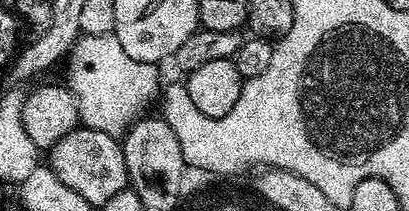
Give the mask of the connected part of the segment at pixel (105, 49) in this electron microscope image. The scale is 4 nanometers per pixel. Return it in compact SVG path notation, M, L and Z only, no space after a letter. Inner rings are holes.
M79 35L78 41L71 48L65 61L66 77L71 94L76 98L78 117L85 127L100 130L104 134L121 138L134 121L145 117L154 95L159 95L158 64L140 62L136 58L128 58L124 54L124 46L114 35L84 36Z

